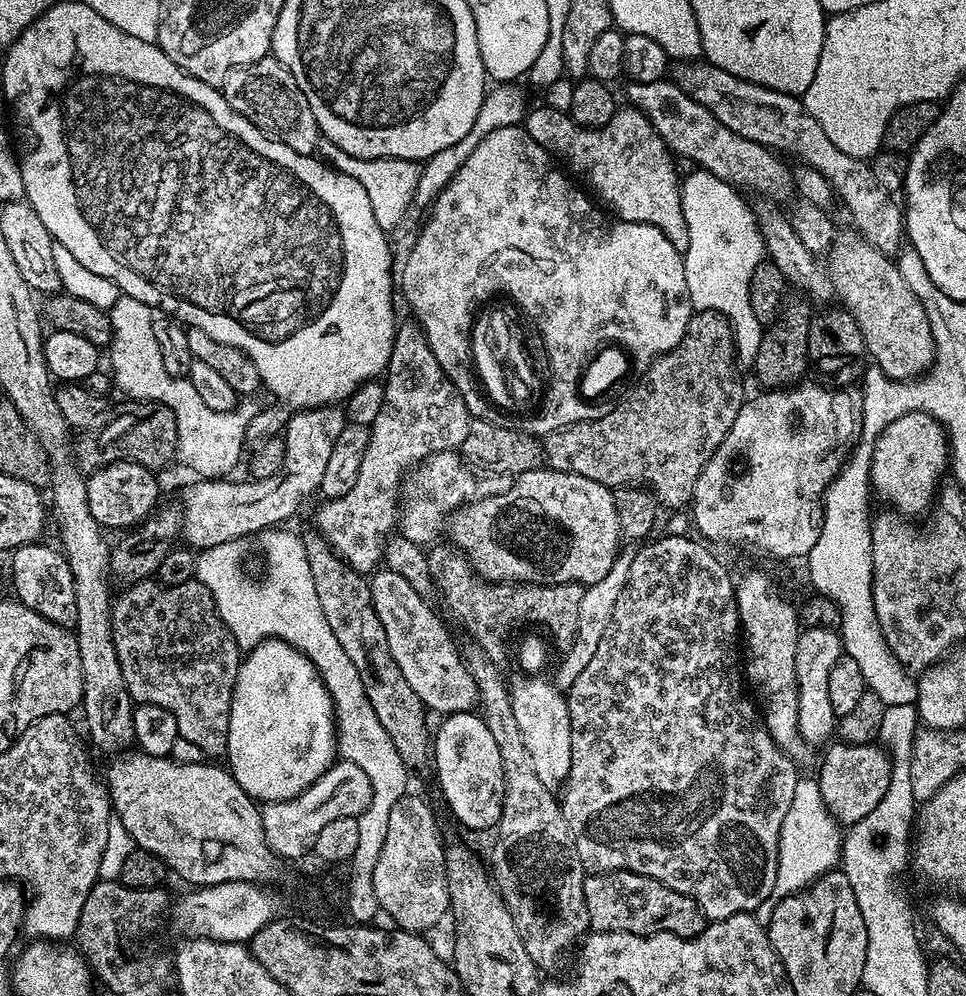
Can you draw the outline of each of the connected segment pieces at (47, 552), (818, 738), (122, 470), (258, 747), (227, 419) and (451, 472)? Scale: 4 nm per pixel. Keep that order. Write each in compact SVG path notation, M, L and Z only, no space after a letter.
M45 542L23 544L11 553L12 588L15 599L30 610L42 614L50 622L72 630L78 618L78 598L74 596L74 574L68 559L59 547L51 548Z
M805 628L794 650L794 670L798 686L798 730L810 746L823 745L837 727L834 706L830 706L830 670L842 654L840 633L834 628Z
M112 460L105 468L98 469L93 476L89 475L87 477L86 502L90 506L90 514L94 514L101 529L120 528L119 530L128 530L147 520L157 507L158 501L156 499L160 496L160 484L156 481L156 476L157 473L153 469L129 460Z
M263 640L258 646L250 649L240 661L238 678L234 682L234 694L230 702L230 730L228 731L226 767L238 782L238 786L242 786L242 790L246 790L246 794L257 802L263 802L264 804L284 802L302 794L302 790L310 787L327 768L332 767L337 756L336 713L332 706L332 695L326 690L320 675L316 673L316 665L310 662L310 658L306 658L306 654L302 654L297 648L286 643L285 640Z
M117 295L112 308L107 309L112 323L112 368L110 375L117 389L121 388L129 397L129 401L156 400L159 404L170 406L178 426L178 442L176 454L179 463L193 468L200 478L224 478L236 468L240 455L244 452L246 426L248 420L254 418L258 404L252 398L244 398L236 407L228 412L210 410L187 378L171 376L162 362L162 350L158 350L158 342L154 339L153 309L146 302L138 302L138 298Z
M459 451L435 452L427 456L411 469L402 488L402 503L398 517L399 535L421 546L431 546L441 539L446 528L446 521L456 509L474 500L487 496L497 496L510 490L513 477L503 474L480 474L466 463Z

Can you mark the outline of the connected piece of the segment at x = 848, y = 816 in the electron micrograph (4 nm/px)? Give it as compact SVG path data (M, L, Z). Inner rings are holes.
M829 743L823 749L824 761L820 764L820 789L826 810L841 826L849 826L865 818L882 800L891 778L891 758L879 743L847 744ZM829 747L829 748L828 748ZM828 748L828 749L827 749Z

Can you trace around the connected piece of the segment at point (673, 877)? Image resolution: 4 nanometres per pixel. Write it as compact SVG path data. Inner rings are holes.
M664 536L661 540L656 539L652 538L641 543L633 551L630 574L626 578L621 597L618 598L617 605L614 606L613 617L610 618L609 625L606 626L605 633L602 634L602 640L598 643L598 650L595 651L594 658L591 659L590 664L586 666L582 674L578 675L574 684L566 691L566 699L570 724L574 724L574 728L570 728L570 730L580 732L580 736L590 736L590 732L596 732L598 728L602 730L604 724L656 724L656 738L652 738L656 742L652 742L652 746L654 744L664 744L664 750L662 752L658 750L658 756L662 754L664 758L662 760L658 758L656 768L648 766L648 772L652 770L652 778L646 778L646 782L642 778L642 786L644 786L644 790L646 788L660 788L660 790L668 788L672 794L662 794L660 792L656 796L666 796L670 800L672 808L644 808L644 802L640 802L640 800L626 802L626 804L618 806L616 812L612 814L608 838L604 836L604 830L600 830L600 828L604 828L604 824L600 822L598 830L592 828L592 832L588 832L586 838L580 836L578 854L582 858L585 869L592 872L633 872L634 874L642 874L670 886L670 890L678 890L678 894L691 896L695 904L704 912L705 921L715 922L730 918L739 912L755 913L756 908L762 906L762 902L770 899L774 878L778 874L778 838L782 830L782 818L786 818L786 810L790 810L790 802L794 798L794 786L798 779L797 765L774 742L774 738L770 738L768 727L764 725L753 697L746 691L746 680L742 675L742 652L738 647L738 641L741 639L742 633L740 631L740 615L736 605L734 576L732 580L731 574L724 569L723 562L712 553L715 551L699 539L696 539L697 541L691 540L688 536ZM666 750L670 750L670 756L672 756L672 782L654 782L654 772L656 770L658 770L658 776L668 776L668 770L666 770L666 754L668 752ZM662 836L670 836L674 840L676 838L688 838L688 840L682 840L682 844L678 840L676 844L670 844L672 848L668 848L668 844Z

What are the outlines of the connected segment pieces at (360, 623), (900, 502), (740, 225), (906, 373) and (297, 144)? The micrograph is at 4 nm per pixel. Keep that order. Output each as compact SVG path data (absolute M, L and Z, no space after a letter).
M313 534L306 536L303 541L318 602L321 603L330 630L341 643L342 650L349 655L350 662L357 667L366 696L382 724L382 730L390 734L390 742L394 742L398 758L402 758L402 762L413 773L422 771L424 767L429 767L433 759L434 736L430 728L428 732L428 712L414 690L406 685L406 680L393 662L386 643L386 632L378 621L377 611L374 610L371 585L361 573L347 567L322 536Z
M911 412L902 414L876 440L876 445L872 447L872 465L870 474L872 479L872 491L878 497L885 500L885 505L891 506L901 516L909 518L919 517L919 512L924 512L932 504L932 495L936 492L936 487L940 484L940 475L946 472L950 464L950 449L948 447L948 434L944 431L937 420L929 412Z
M692 170L688 177L683 177L680 201L682 214L686 218L688 249L682 255L686 270L686 290L690 294L693 309L697 312L717 312L723 316L732 334L735 359L741 365L751 365L758 354L758 346L762 342L765 329L758 322L758 318L754 318L754 310L750 310L750 278L754 270L765 263L766 253L755 211L739 195L743 196L733 185L722 182L714 174L703 170Z
M851 234L852 236L841 235L836 243L832 245L832 251L827 255L826 268L828 277L832 280L832 291L835 299L841 300L843 311L849 312L854 318L854 322L858 322L858 330L862 330L862 338L864 339L865 353L870 357L871 363L875 367L888 375L892 380L914 380L917 376L923 376L929 368L932 367L932 359L936 357L936 347L934 346L934 334L930 330L930 322L926 318L926 310L922 306L922 302L918 302L918 294L914 294L914 290L910 290L910 286L906 286L906 281L903 280L902 274L898 270L895 259L891 255L879 252L869 240L865 240L859 234Z
M269 54L258 62L250 62L246 66L238 66L226 74L222 85L222 95L226 102L238 114L242 114L244 119L250 121L252 127L260 131L260 135L269 136L277 144L290 146L292 152L296 152L301 158L308 158L319 149L321 142L320 127L314 118L314 110L310 110L310 102L306 102L306 94L302 94L302 86L294 82L294 74L282 66L275 56Z

